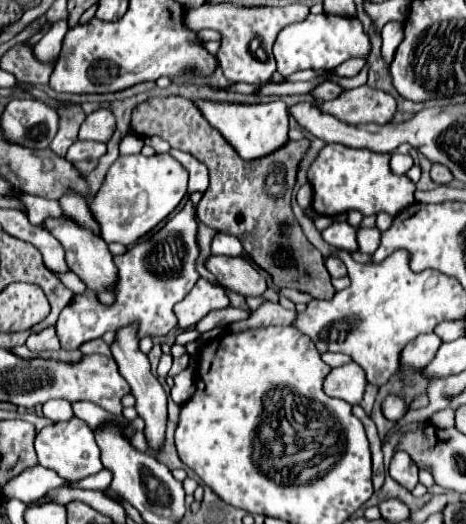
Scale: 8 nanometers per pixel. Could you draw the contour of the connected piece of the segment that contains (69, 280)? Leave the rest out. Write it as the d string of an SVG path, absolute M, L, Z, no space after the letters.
M69 271L69 273L65 273L65 275L57 275L59 279L61 279L61 283L65 285L65 287L69 287L73 293L85 293L85 283L73 273L73 271Z

